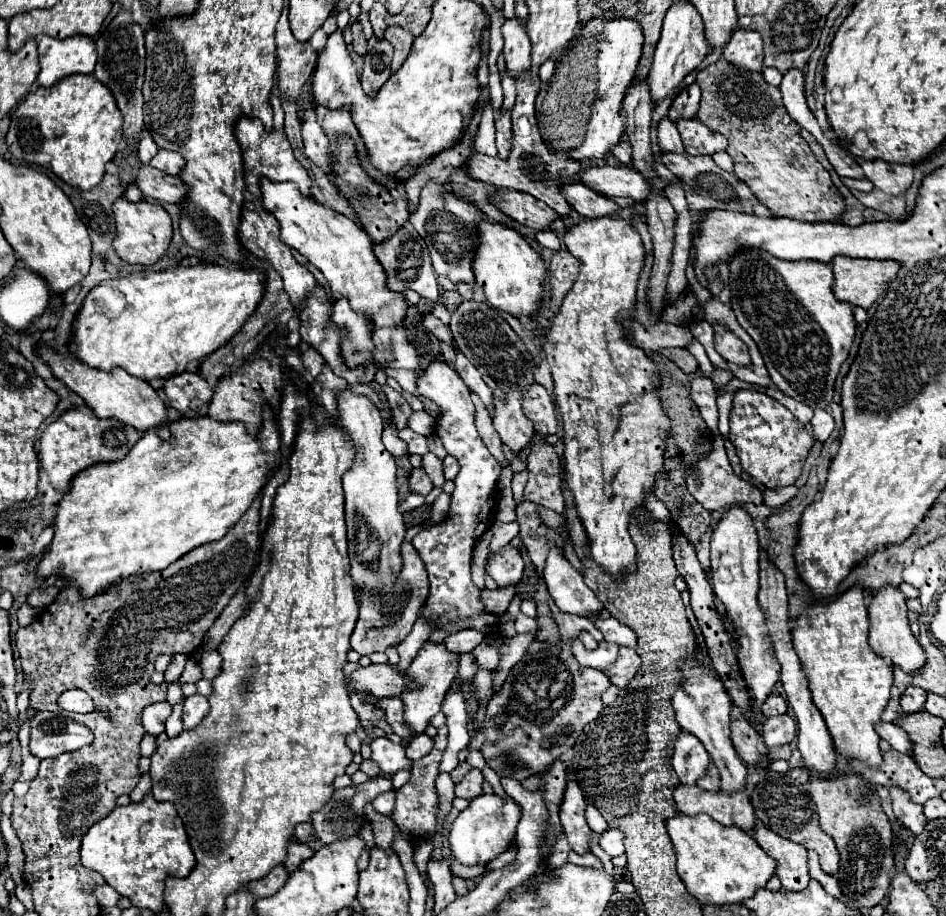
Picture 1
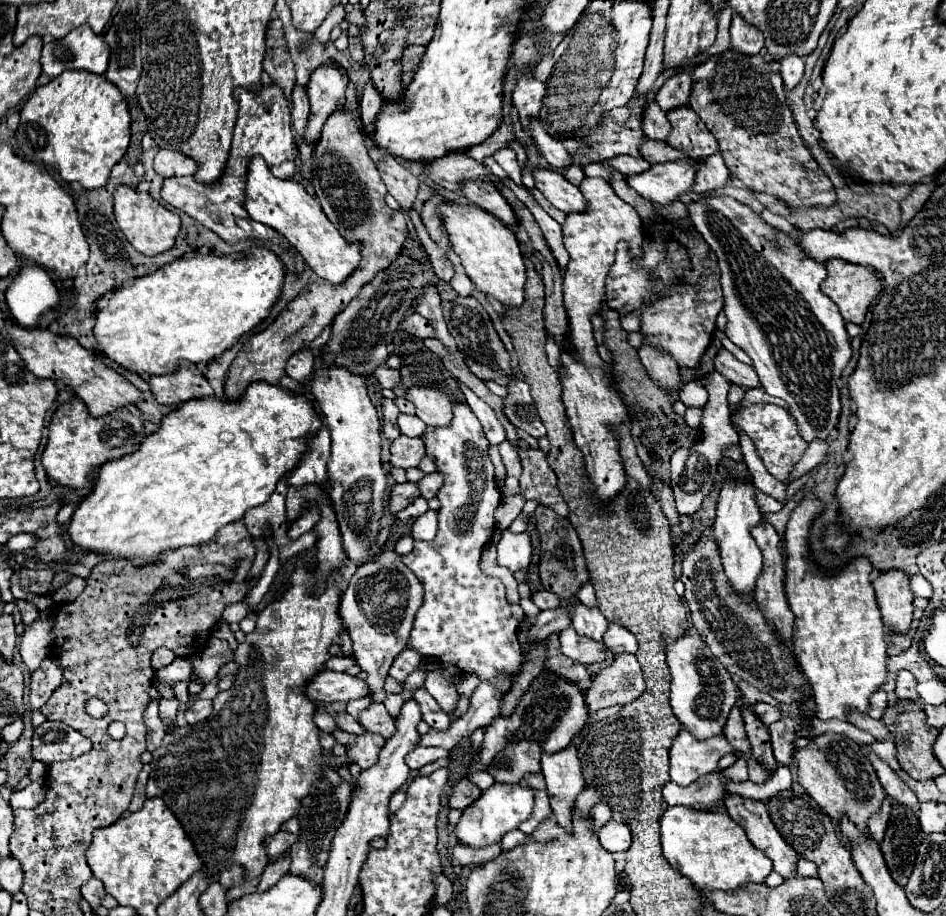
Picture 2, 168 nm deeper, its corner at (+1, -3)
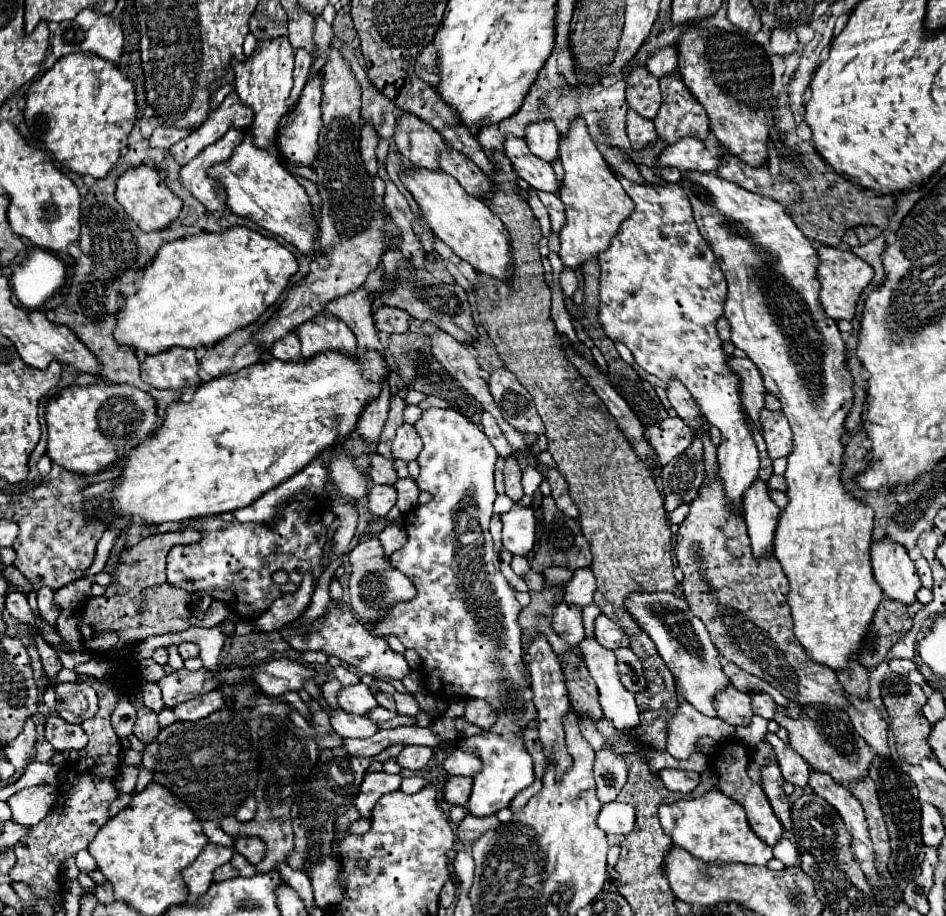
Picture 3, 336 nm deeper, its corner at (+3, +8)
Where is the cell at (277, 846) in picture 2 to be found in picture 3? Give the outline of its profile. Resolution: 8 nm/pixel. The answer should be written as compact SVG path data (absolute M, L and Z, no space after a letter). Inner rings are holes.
M238 837L234 843L236 851L244 855L252 865L258 865L266 855L266 845L258 837Z

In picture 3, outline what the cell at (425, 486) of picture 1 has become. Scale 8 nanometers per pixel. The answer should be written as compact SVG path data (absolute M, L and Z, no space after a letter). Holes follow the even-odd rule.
M374 485L368 493L368 511L376 517L386 517L386 513L396 503L396 489L390 485Z

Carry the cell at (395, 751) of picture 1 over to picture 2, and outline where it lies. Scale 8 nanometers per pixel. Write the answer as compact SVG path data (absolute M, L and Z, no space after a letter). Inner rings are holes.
M370 732L360 734L356 738L356 746L348 748L348 756L352 756L354 762L362 770L366 770L366 768L370 768L370 766L374 766L378 762L378 754L380 754L384 742L386 740L380 734L370 734Z

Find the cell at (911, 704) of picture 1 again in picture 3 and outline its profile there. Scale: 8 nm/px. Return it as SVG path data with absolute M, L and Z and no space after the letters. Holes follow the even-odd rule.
M892 659L888 661L890 663L890 669L898 675L908 675L910 669L916 669L916 663L914 661L906 661L906 659Z

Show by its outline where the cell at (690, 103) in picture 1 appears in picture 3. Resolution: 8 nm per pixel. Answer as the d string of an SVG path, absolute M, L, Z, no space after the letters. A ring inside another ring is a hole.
M662 47L662 49L656 49L648 61L646 61L646 67L648 71L654 75L654 77L664 77L668 73L674 73L678 69L678 53L674 47Z

